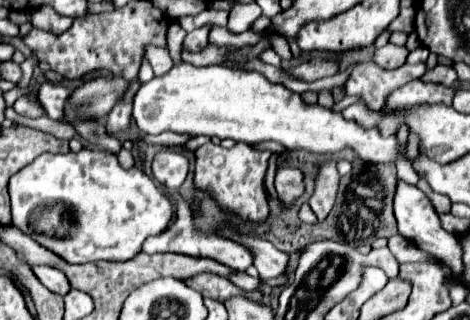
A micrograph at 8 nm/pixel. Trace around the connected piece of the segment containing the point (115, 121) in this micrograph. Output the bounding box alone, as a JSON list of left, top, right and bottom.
[104,80,140,134]

